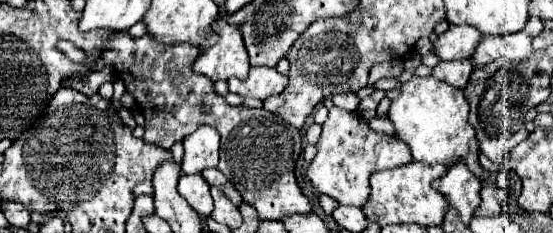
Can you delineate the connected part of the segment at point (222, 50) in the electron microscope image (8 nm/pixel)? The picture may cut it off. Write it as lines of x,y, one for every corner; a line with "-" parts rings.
214,21
212,27
216,27
220,41
212,49
202,53
194,61
192,69
200,75
206,75
212,81
230,79
230,77
246,79
250,63
240,31
226,21

